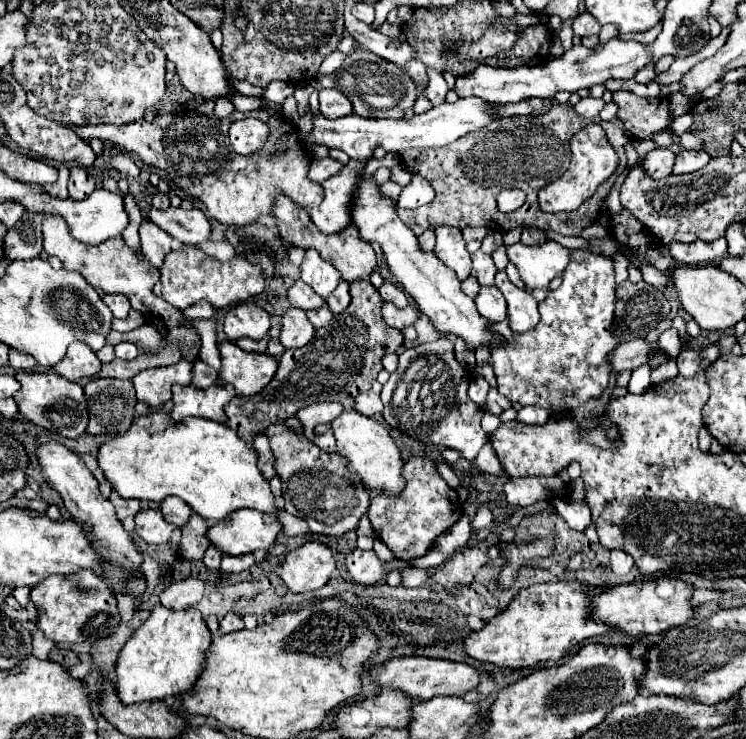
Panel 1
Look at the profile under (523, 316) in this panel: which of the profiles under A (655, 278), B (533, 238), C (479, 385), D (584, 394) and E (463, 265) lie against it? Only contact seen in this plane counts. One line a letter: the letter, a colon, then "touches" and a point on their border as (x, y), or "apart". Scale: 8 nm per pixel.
A: apart
B: apart
C: apart
D: touches (535, 325)
E: apart

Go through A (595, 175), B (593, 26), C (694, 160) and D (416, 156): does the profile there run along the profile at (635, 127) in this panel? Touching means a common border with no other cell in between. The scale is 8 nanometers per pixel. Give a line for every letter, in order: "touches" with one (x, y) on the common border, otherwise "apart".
A: apart
B: apart
C: apart
D: touches (625, 127)

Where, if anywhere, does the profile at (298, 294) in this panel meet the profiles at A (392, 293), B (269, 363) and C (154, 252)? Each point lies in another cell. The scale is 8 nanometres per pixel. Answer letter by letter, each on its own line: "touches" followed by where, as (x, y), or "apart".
A: apart
B: apart
C: apart

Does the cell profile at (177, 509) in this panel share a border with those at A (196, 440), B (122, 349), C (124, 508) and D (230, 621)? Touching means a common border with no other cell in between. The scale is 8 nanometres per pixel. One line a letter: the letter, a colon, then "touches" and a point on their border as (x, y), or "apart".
A: touches (180, 499)
B: apart
C: apart
D: apart

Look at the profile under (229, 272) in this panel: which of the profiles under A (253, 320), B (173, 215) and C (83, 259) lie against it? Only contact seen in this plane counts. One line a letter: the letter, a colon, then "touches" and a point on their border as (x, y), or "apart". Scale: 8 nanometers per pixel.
A: touches (238, 303)
B: touches (190, 243)
C: touches (170, 304)

